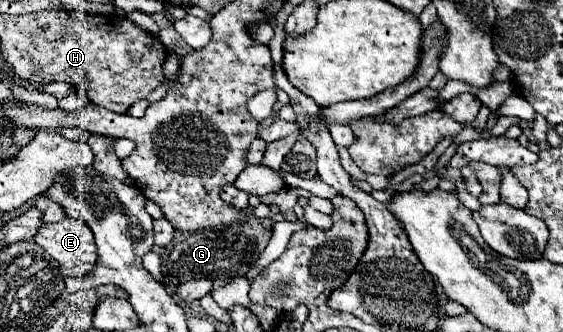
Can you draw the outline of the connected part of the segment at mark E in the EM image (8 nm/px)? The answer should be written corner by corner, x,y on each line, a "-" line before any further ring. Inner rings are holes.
64,218
56,224
42,224
34,242
40,244
60,264
62,276
86,276
96,264
96,244
92,230
84,222

